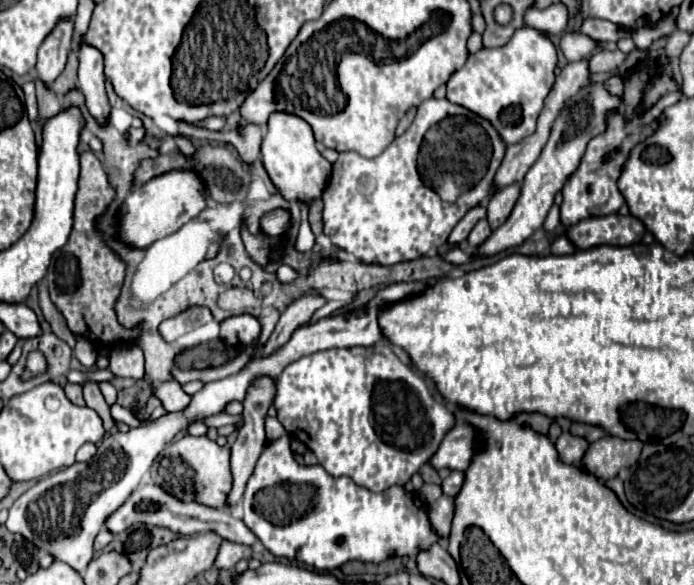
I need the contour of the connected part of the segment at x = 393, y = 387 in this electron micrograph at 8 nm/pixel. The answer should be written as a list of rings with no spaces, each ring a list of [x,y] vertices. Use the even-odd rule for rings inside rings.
[[[386,341],[370,347],[316,351],[294,361],[276,379],[274,407],[284,429],[314,451],[318,463],[332,477],[350,477],[356,485],[380,493],[392,485],[404,485],[424,463],[432,459],[444,433],[456,425],[454,411],[440,395],[430,393],[426,379],[410,365],[408,357]]]

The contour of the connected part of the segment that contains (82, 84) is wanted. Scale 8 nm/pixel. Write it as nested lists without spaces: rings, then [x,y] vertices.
[[[82,43],[78,59],[78,89],[84,95],[90,115],[96,119],[98,125],[106,127],[110,119],[110,103],[104,91],[104,57],[98,49],[90,47],[88,43]]]

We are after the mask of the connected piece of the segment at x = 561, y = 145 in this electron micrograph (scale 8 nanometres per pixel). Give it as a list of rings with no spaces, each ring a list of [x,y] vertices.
[[[604,81],[602,83],[588,83],[584,85],[576,97],[570,97],[564,105],[564,109],[558,113],[552,129],[550,129],[550,137],[540,153],[540,157],[536,159],[536,163],[532,165],[532,169],[528,171],[524,183],[522,183],[522,193],[510,213],[510,217],[506,219],[504,225],[500,225],[478,249],[478,255],[496,255],[504,249],[510,247],[518,247],[522,245],[538,227],[542,227],[552,203],[554,203],[554,195],[564,187],[564,183],[568,181],[568,177],[578,169],[580,159],[584,155],[584,149],[588,145],[588,141],[596,135],[600,135],[606,129],[606,113],[612,109],[618,109],[622,105],[620,97],[612,97],[612,93],[608,93]]]

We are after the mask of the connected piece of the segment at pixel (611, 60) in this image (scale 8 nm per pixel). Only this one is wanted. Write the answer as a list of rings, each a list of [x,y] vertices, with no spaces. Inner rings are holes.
[[[600,49],[590,57],[590,71],[592,73],[608,73],[612,69],[616,69],[622,61],[624,61],[624,53],[620,49],[608,51],[608,49]]]

